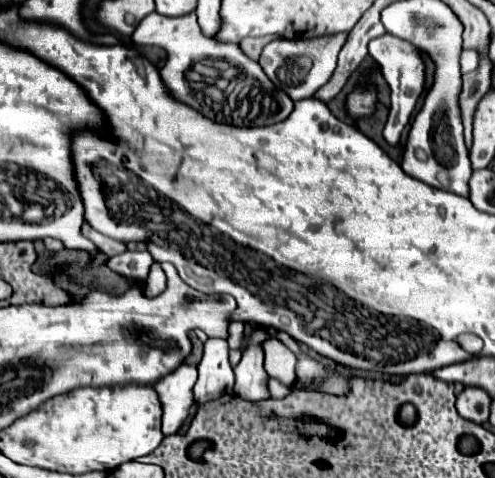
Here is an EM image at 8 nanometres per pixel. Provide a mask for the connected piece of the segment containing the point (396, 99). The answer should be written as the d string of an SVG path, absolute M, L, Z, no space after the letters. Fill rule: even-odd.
M389 33L377 37L369 43L369 55L381 65L383 77L391 87L391 109L389 109L387 125L383 129L383 137L391 147L397 147L401 133L403 133L405 125L409 123L409 117L411 117L411 113L417 105L417 99L421 97L423 87L425 87L425 63L421 59L421 51L413 43L393 37Z

